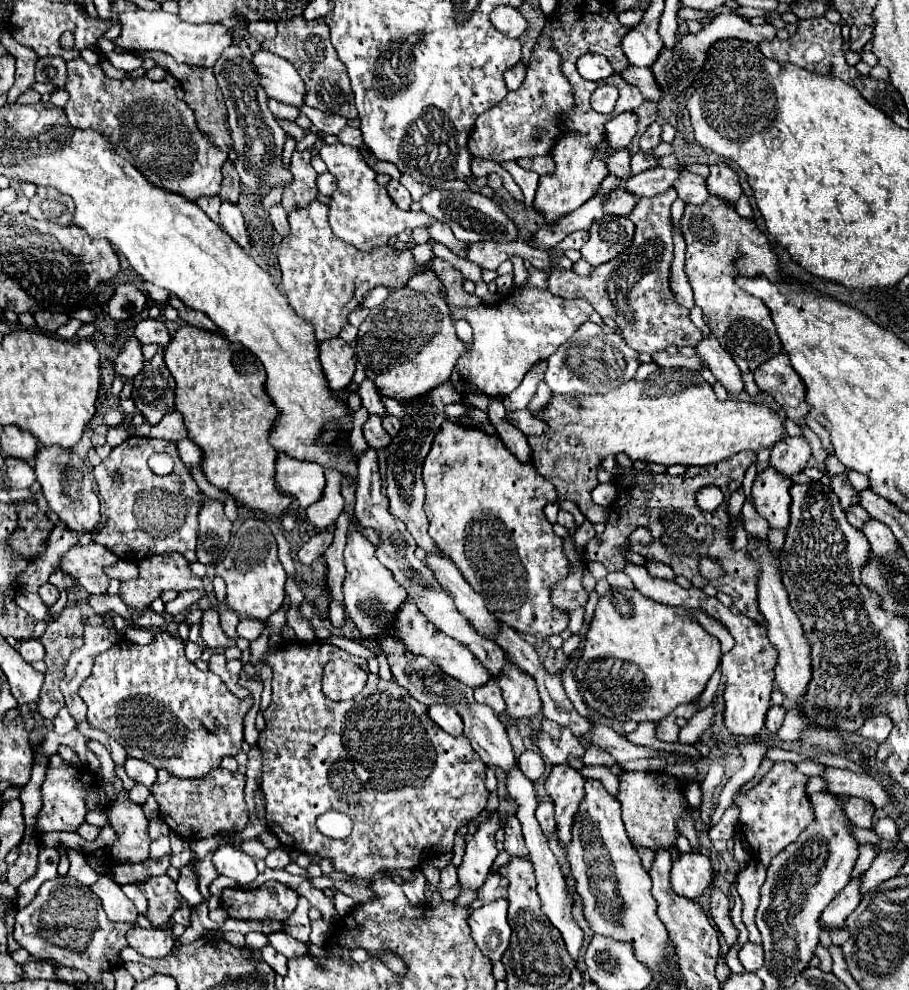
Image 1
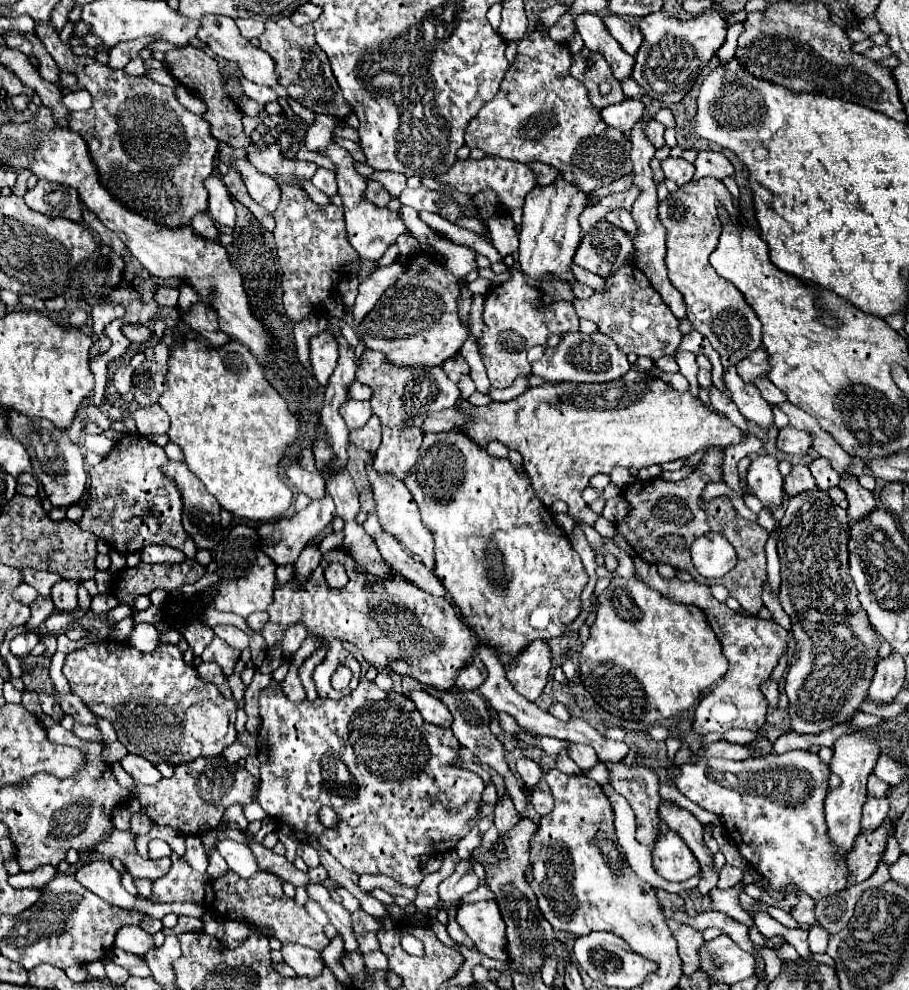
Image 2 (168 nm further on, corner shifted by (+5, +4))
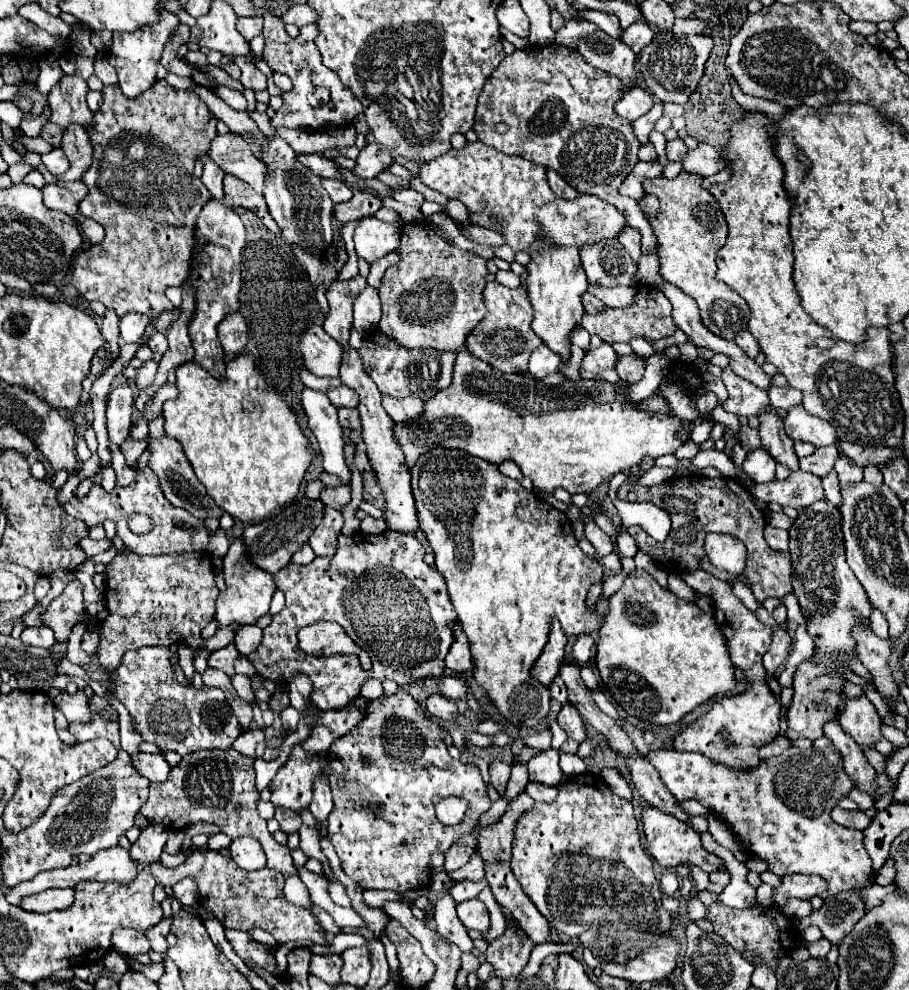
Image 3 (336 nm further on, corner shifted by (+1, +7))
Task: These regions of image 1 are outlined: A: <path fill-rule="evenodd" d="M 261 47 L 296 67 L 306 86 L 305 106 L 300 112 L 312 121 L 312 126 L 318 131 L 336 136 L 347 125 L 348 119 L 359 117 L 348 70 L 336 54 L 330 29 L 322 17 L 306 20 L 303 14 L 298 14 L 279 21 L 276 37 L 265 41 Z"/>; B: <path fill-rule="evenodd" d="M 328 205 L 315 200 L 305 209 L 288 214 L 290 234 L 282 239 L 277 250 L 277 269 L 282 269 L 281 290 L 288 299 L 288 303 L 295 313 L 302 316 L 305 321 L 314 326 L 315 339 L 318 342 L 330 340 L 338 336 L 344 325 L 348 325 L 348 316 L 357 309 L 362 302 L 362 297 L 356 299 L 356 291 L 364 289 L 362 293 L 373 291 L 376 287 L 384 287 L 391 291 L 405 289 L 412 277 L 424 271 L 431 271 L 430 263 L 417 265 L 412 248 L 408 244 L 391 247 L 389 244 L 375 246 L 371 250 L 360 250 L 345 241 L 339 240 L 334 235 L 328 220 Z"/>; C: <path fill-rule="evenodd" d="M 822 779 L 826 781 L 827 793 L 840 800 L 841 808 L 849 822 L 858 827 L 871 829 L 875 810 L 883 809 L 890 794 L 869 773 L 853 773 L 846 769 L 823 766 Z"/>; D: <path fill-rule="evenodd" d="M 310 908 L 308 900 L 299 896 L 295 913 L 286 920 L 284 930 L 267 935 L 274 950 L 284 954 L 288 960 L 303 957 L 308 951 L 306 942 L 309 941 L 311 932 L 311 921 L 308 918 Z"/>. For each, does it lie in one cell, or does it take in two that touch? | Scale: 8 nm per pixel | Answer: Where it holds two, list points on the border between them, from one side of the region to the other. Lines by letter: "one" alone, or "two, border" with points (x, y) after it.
A: two, border (305, 105), (307, 104), (323, 112), (340, 114), (347, 119)
B: one
C: two, border (834, 795), (842, 793), (860, 796), (867, 799), (875, 809)
D: two, border (282, 930), (294, 936), (305, 943)

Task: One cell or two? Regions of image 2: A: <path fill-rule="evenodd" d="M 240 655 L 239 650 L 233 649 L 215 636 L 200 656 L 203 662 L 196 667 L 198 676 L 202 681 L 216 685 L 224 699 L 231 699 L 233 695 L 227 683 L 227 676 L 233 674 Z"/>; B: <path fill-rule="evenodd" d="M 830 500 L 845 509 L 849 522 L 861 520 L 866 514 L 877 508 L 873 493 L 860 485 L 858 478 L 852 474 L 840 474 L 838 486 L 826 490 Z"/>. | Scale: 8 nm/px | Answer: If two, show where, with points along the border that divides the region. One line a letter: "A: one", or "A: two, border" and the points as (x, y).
A: two, border (203, 662), (213, 661), (226, 676)
B: two, border (838, 485), (844, 493), (847, 503), (846, 510)

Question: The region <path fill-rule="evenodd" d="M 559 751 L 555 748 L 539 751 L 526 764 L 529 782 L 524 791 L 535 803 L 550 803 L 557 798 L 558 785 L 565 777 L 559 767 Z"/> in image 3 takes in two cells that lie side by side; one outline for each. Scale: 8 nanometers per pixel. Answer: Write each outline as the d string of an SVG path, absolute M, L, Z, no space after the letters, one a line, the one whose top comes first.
M551 748L535 754L526 764L527 769L529 769L529 781L539 782L541 785L549 787L558 787L565 777L559 767L559 751Z
M533 781L527 783L524 791L533 798L535 803L553 802L558 795L558 787L549 787Z

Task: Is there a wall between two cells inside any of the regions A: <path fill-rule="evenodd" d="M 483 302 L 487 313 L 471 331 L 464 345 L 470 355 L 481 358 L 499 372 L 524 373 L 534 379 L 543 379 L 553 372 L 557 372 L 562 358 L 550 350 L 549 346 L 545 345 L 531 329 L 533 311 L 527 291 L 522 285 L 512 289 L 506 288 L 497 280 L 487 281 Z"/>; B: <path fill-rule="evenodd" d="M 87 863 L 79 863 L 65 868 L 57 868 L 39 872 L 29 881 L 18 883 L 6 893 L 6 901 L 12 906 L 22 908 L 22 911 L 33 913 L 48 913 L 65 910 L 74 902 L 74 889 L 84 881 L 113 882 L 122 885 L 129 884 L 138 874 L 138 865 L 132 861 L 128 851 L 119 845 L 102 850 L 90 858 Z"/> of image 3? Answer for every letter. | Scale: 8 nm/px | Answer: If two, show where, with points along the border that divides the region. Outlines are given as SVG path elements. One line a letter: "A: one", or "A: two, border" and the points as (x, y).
A: two, border (544, 343), (539, 345), (529, 355), (527, 373)
B: two, border (74, 888), (49, 887), (26, 896), (19, 903), (20, 906)

